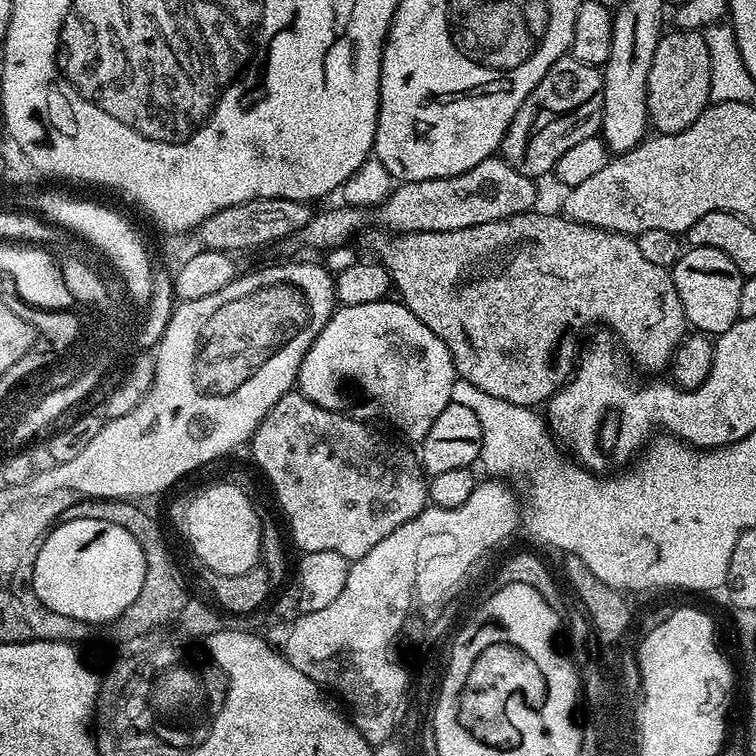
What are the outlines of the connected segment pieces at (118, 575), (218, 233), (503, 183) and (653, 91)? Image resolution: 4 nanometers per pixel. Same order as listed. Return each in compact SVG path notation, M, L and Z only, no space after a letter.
M94 518L65 519L57 523L47 533L37 561L33 564L33 588L38 598L50 610L68 615L87 626L107 625L117 620L132 605L134 598L138 598L138 590L142 590L142 578L146 578L146 562L142 546L134 542L134 534L130 534L130 530L122 530L122 526L114 522L102 522Z
M286 198L251 200L234 206L226 206L226 210L218 210L218 214L203 220L199 226L198 235L207 251L241 254L240 252L246 251L247 248L264 248L275 240L283 242L303 233L313 213L313 209L302 200L287 200Z
M493 154L462 174L399 183L376 213L381 222L379 225L396 234L466 229L533 211L537 207L536 184L533 177L518 174L514 166Z
M665 31L654 50L654 62L650 62L650 78L646 82L648 95L648 119L657 133L667 134L686 130L696 121L710 101L710 54L706 50L706 42L699 31Z

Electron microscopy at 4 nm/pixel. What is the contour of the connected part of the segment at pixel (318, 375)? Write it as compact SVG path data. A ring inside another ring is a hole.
M385 298L378 302L370 302L366 306L337 307L335 311L333 311L331 318L326 322L324 329L318 334L318 338L314 338L314 342L310 346L308 353L302 358L300 372L296 376L296 384L298 385L300 393L303 394L307 400L314 402L318 406L322 406L326 410L351 414L356 418L385 416L385 418L405 436L405 438L403 437L405 441L413 440L413 442L419 442L424 439L426 430L430 430L430 426L434 426L434 418L438 418L438 414L442 414L442 410L446 410L446 406L452 403L452 384L458 377L450 350L446 350L442 338L438 338L438 334L431 332L404 303L397 302L395 299L393 300L394 301L392 301L392 298Z

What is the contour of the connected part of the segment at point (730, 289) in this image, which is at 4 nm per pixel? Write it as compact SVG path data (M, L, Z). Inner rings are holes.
M710 246L689 247L681 251L670 271L684 316L695 331L718 337L741 319L738 301L742 295L744 275L734 262L730 262L730 258L726 258L726 254L722 254L722 250Z

